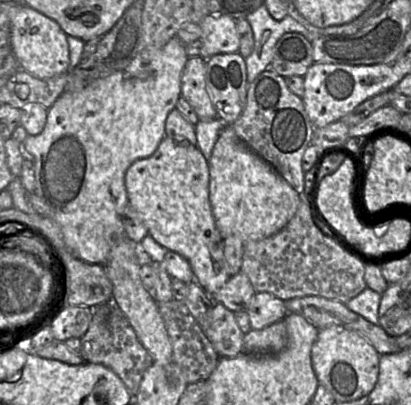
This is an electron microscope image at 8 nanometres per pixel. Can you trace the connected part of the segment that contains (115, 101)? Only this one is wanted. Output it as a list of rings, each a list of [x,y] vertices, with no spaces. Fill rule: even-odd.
[[[175,36],[161,48],[141,50],[126,68],[94,81],[79,92],[64,91],[48,109],[47,121],[43,131],[38,135],[27,136],[22,143],[22,150],[34,162],[34,193],[50,207],[50,218],[59,225],[67,247],[75,257],[86,263],[105,265],[109,260],[110,250],[114,243],[124,241],[124,237],[129,238],[122,223],[123,211],[129,205],[125,186],[125,174],[135,161],[152,156],[157,150],[160,142],[166,137],[166,119],[169,113],[176,108],[178,99],[181,97],[181,77],[189,59],[185,50],[185,45],[186,44]]]

